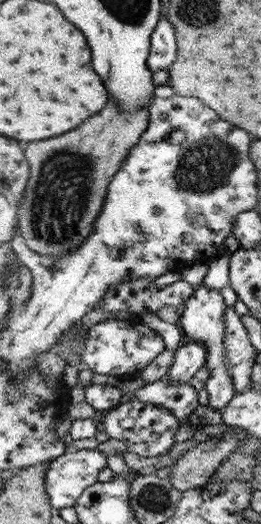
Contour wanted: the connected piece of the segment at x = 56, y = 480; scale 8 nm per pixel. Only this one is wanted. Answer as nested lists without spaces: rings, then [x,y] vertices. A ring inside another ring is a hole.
[[[98,448],[72,449],[53,461],[47,476],[50,501],[55,508],[75,507],[84,492],[101,481],[109,455]]]

